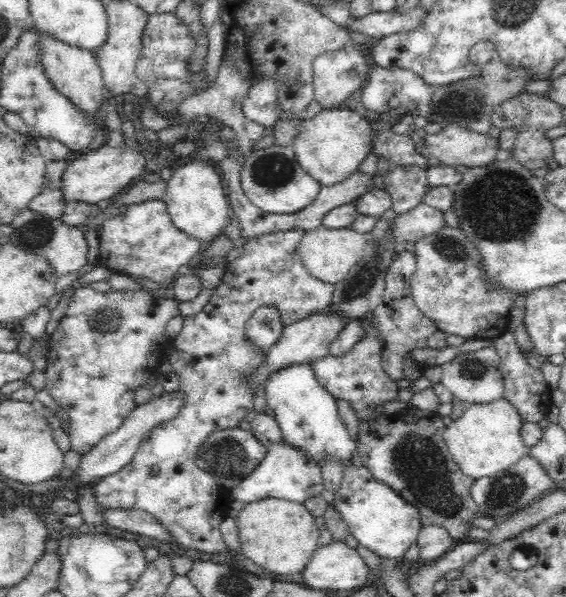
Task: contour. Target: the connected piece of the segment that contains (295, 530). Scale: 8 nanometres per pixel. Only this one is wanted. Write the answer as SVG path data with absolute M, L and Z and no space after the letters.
M276 498L247 503L238 512L236 525L241 553L276 578L300 574L320 547L315 517L303 503Z

